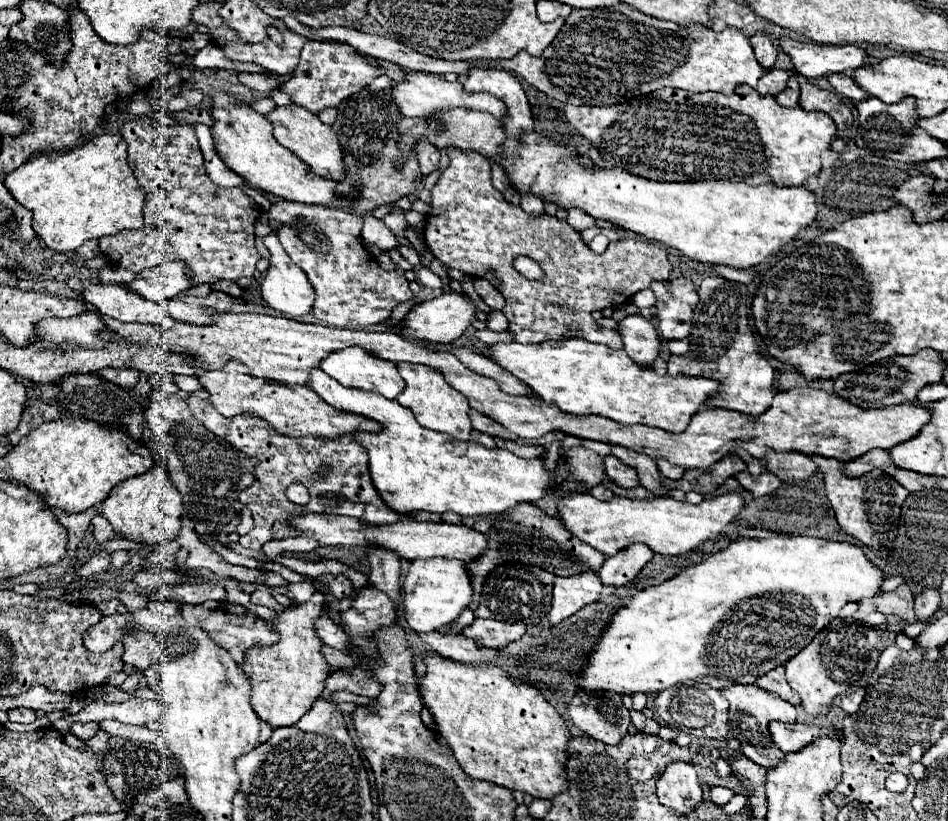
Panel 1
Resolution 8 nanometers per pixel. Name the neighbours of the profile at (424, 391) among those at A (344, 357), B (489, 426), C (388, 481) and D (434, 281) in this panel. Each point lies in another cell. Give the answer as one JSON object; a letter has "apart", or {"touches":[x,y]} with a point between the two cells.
{"A":{"touches":[401,379]},"B":{"touches":[469,418]},"C":{"touches":[426,427]},"D":"apart"}

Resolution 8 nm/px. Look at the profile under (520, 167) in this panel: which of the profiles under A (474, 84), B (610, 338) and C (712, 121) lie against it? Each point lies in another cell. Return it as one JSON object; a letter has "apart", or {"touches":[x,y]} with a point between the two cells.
{"A":{"touches":[512,137]},"B":{"touches":[469,149]},"C":{"touches":[703,180]}}

